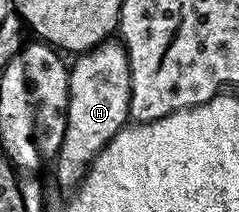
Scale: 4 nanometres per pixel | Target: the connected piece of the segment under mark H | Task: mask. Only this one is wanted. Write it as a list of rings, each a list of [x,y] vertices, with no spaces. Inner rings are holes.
[[[106,39],[97,48],[79,53],[73,60],[76,61],[71,61],[68,70],[68,125],[62,146],[54,157],[55,183],[67,190],[75,190],[84,181],[89,164],[94,162],[96,155],[112,141],[114,134],[118,134],[118,130],[122,130],[130,120],[130,62],[119,39]]]

